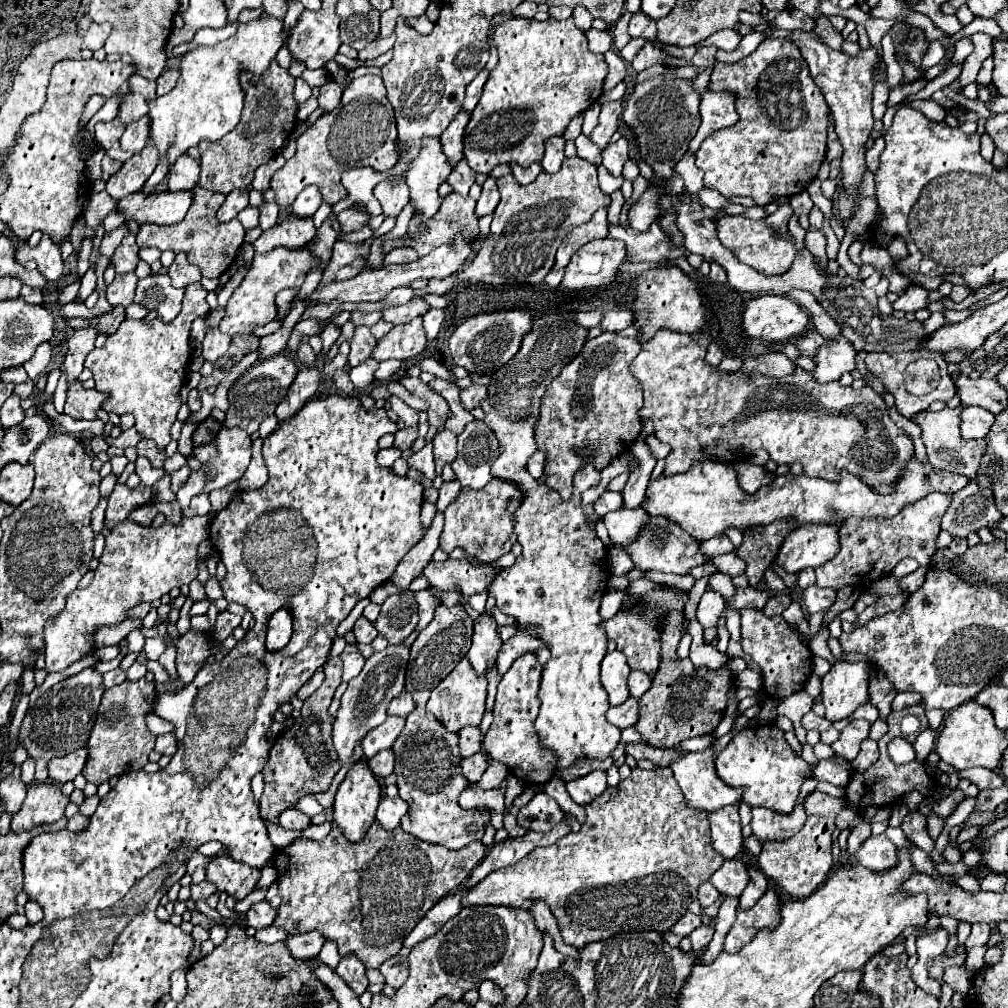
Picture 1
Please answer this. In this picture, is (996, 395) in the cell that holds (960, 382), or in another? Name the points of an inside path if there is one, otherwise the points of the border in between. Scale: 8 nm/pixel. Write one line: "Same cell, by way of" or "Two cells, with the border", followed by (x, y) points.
Same cell, by way of (982, 386)

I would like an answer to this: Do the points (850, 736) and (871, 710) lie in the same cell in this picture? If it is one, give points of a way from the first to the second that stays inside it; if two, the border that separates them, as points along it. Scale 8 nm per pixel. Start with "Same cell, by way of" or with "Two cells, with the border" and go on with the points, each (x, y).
Two cells, with the border (851, 721), (855, 721), (857, 719), (865, 719), (866, 721), (869, 721), (872, 724)

